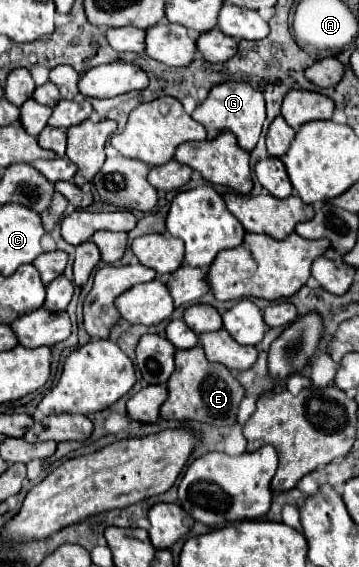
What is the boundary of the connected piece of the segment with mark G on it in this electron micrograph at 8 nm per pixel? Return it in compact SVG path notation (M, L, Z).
M221 83L209 91L209 97L193 111L191 115L197 123L207 129L207 139L215 139L223 131L237 135L239 145L245 151L251 151L257 145L257 139L265 121L265 99L263 95L245 83Z

